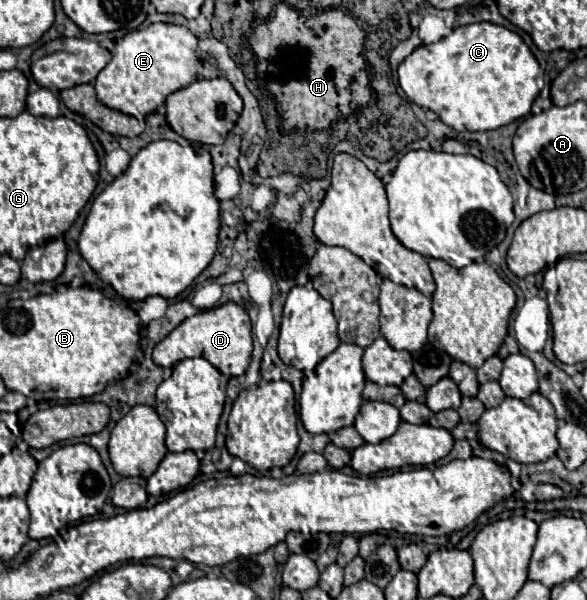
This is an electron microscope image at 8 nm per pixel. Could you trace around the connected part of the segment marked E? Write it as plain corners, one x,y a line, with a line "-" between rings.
154,23
146,29
130,31
116,43
110,63
96,77
98,101
110,109
144,121
144,117
154,113
170,93
196,81
196,47
198,39
182,25

